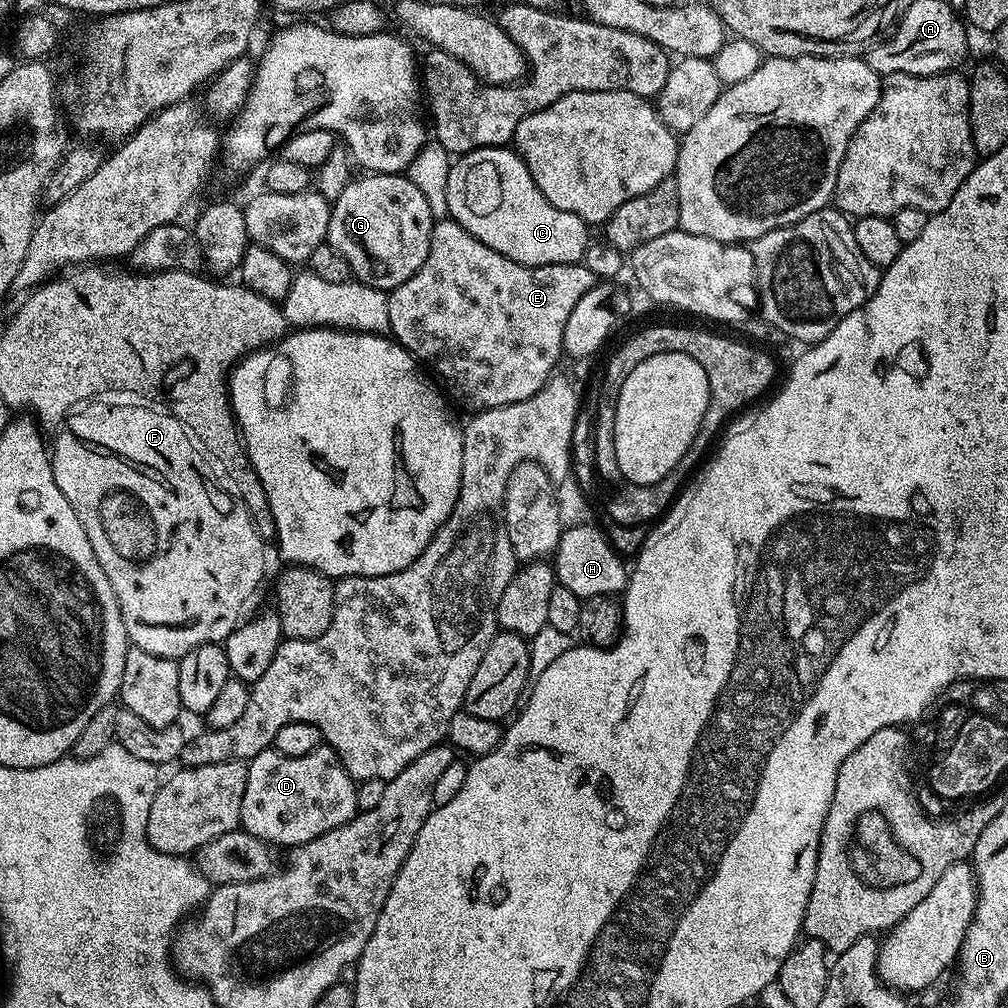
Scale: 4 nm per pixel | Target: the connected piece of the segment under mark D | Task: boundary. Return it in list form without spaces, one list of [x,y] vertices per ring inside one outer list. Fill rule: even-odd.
[[[321,746],[310,750],[310,754],[302,754],[302,758],[286,758],[286,754],[270,747],[260,752],[254,759],[247,761],[246,794],[242,794],[242,814],[240,815],[240,828],[245,832],[262,838],[266,843],[279,846],[284,850],[300,847],[310,842],[356,816],[357,781],[344,769],[340,756],[333,748]]]

